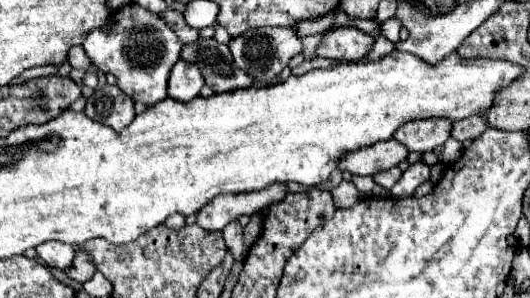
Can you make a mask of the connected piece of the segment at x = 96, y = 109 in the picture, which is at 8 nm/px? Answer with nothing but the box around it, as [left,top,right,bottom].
[84,85,134,133]

